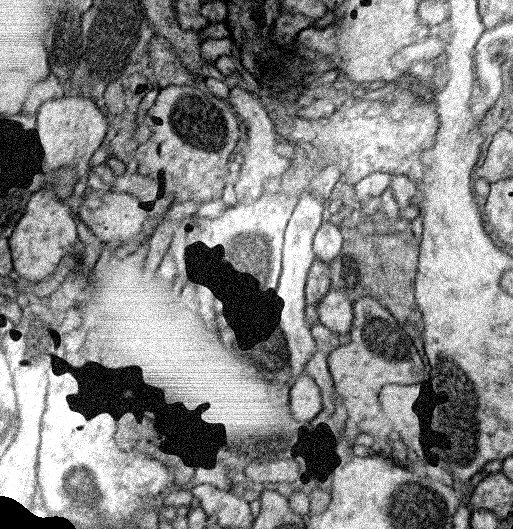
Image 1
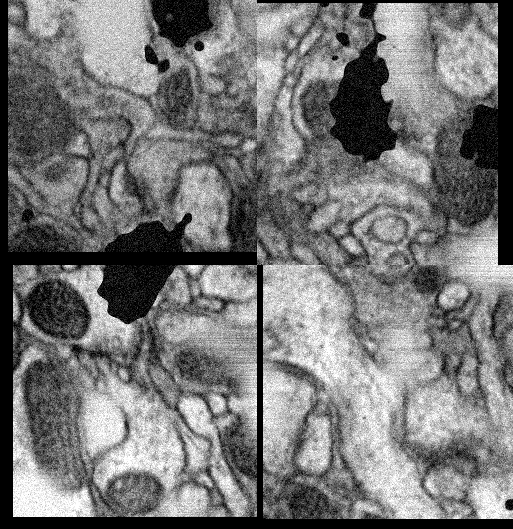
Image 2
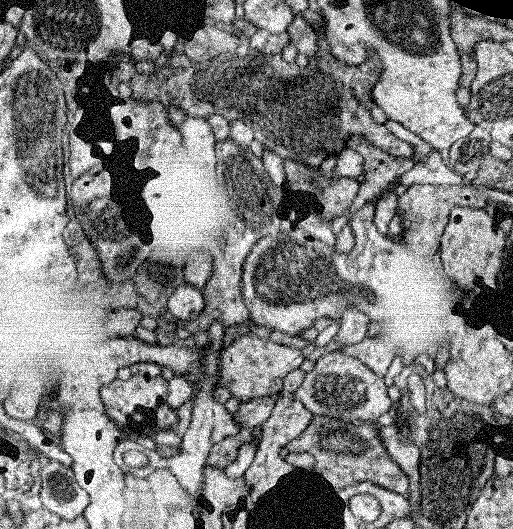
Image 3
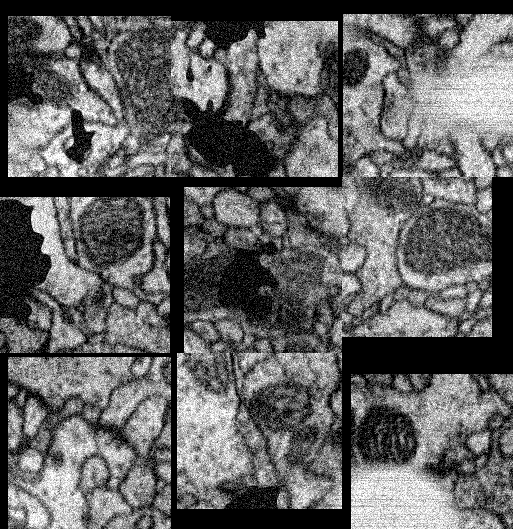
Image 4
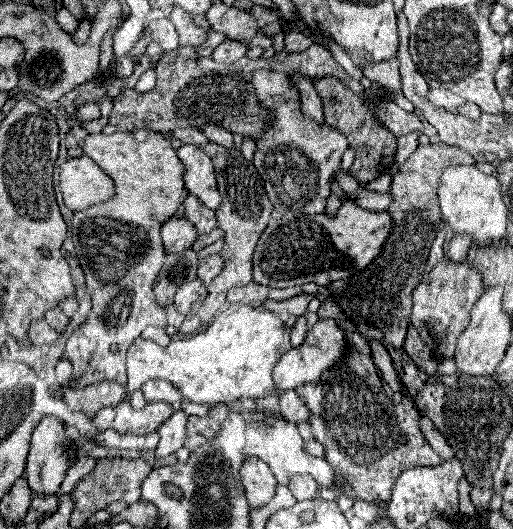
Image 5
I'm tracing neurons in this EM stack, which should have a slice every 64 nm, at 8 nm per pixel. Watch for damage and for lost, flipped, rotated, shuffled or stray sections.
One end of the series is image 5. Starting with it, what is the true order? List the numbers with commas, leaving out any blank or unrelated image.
5, 4, 3, 2, 1

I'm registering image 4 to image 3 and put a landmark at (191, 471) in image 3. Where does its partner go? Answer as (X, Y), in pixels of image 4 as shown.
(62, 495)

